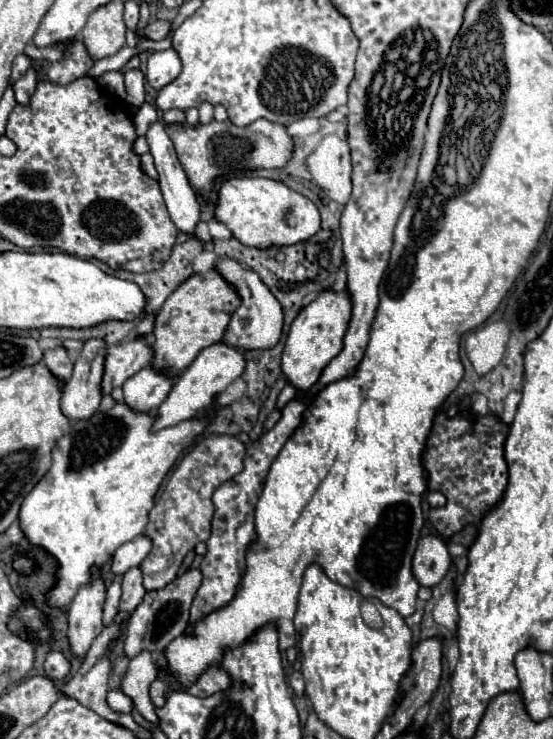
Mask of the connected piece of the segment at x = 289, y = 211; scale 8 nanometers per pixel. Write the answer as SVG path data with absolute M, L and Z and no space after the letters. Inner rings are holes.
M235 178L223 182L215 218L223 222L233 236L251 248L281 248L309 240L319 230L319 210L303 194L291 190L283 182L269 178Z

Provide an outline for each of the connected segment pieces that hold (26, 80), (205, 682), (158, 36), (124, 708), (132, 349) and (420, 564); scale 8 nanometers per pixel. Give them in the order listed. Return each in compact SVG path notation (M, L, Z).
M29 68L25 76L21 76L15 84L13 84L13 92L15 92L15 100L17 104L21 106L27 106L35 88L37 88L37 70L35 68Z
M209 666L205 672L201 672L201 676L197 678L197 682L193 682L189 688L179 686L185 692L205 698L209 694L215 694L217 690L225 690L229 688L229 674L225 674L225 670L221 670L219 666Z
M155 20L141 34L145 38L151 38L151 40L163 40L165 36L169 36L169 32L171 32L171 22L169 20Z
M121 690L109 692L109 694L107 694L107 704L109 704L113 710L117 710L117 712L127 712L127 714L129 714L131 708L133 708L131 698L125 696Z
M133 338L121 346L107 348L101 392L111 394L115 386L123 386L127 378L147 368L153 360L153 350L143 338Z
M423 536L417 542L417 550L413 556L413 576L421 586L435 586L443 580L451 566L451 556L447 552L447 544L439 536Z

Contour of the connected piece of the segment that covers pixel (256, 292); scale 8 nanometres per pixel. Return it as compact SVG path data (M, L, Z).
M217 258L215 270L235 288L235 292L241 298L241 306L235 310L235 314L227 326L227 332L223 336L223 344L237 348L237 350L273 348L279 342L281 330L283 330L283 310L281 310L281 304L277 302L277 298L269 292L269 288L261 282L261 278L253 270L243 268L237 260Z

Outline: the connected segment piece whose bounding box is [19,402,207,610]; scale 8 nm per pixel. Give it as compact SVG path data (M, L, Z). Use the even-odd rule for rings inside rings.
M117 402L109 412L97 412L89 420L73 422L71 430L57 440L51 452L53 462L49 472L25 496L19 510L19 528L29 544L39 548L43 546L45 552L57 560L57 580L53 588L45 594L47 606L67 610L77 590L83 584L91 582L91 568L101 570L121 544L131 542L133 538L143 534L149 520L149 510L153 508L153 498L165 474L177 462L183 448L187 448L193 438L203 432L207 422L201 418L193 418L173 428L151 432L153 420L155 418L151 414L137 414L129 410L129 406L125 406L123 402Z

